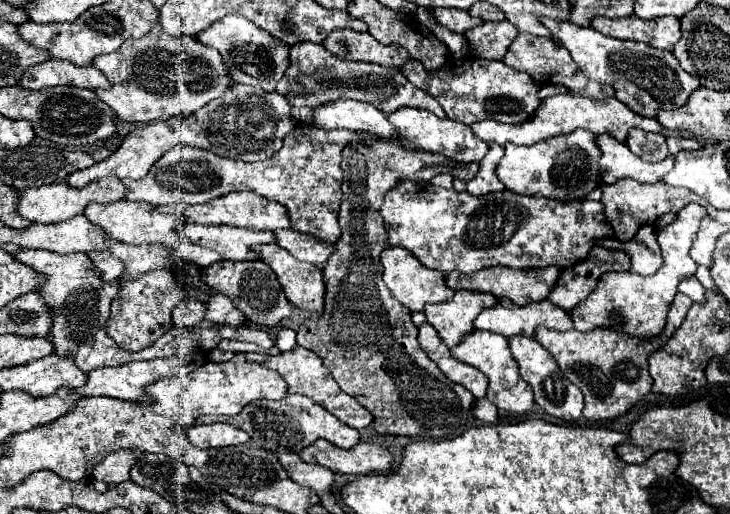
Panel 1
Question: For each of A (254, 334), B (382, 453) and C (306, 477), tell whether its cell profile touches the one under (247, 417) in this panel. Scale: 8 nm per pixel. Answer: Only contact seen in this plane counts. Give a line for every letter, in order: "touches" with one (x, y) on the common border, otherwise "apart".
A: apart
B: touches (330, 443)
C: touches (288, 452)

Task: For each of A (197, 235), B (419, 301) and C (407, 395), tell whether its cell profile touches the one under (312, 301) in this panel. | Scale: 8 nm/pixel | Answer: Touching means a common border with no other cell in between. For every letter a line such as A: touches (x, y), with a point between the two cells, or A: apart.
A: touches (260, 244)
B: apart
C: touches (324, 293)

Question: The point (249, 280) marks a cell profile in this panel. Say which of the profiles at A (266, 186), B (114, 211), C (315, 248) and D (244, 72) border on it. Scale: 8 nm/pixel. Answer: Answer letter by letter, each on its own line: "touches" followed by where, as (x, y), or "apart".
A: apart
B: touches (214, 263)
C: apart
D: apart

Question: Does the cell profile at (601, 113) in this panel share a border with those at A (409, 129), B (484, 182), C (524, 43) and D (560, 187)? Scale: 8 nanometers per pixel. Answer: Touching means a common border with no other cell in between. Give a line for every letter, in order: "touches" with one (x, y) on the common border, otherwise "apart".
A: touches (477, 135)
B: touches (496, 143)
C: touches (590, 98)
D: touches (551, 137)

